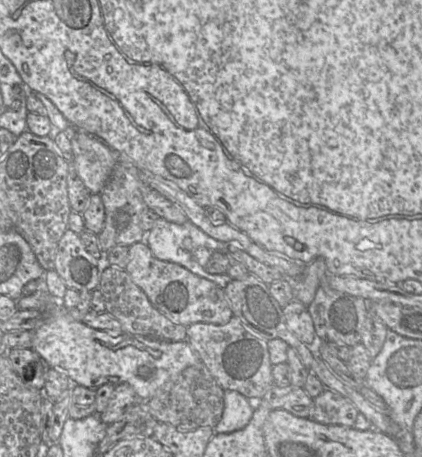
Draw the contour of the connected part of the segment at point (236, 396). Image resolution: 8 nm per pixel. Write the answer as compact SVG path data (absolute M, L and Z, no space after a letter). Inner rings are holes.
M225 390L224 411L219 423L213 428L215 433L231 433L248 425L254 413L254 402L242 394Z

